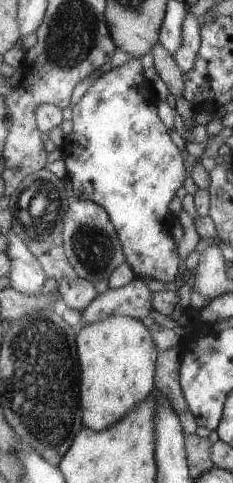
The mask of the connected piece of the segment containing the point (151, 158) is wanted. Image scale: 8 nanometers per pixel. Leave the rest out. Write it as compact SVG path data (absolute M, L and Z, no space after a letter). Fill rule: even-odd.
M130 58L127 63L100 74L72 107L72 128L65 135L60 152L66 177L72 185L73 198L91 201L106 211L121 243L125 262L134 277L166 283L176 277L180 263L176 245L170 239L172 221L166 205L174 197L174 191L182 185L184 165L178 149L166 133L164 123L156 117L156 103L146 101L144 97L144 93L150 91L146 85L148 81L144 79L138 58Z

